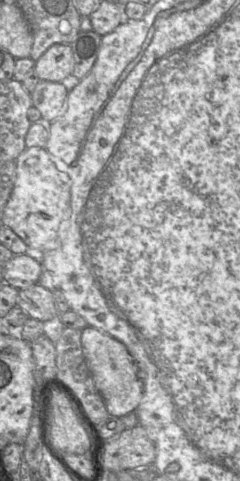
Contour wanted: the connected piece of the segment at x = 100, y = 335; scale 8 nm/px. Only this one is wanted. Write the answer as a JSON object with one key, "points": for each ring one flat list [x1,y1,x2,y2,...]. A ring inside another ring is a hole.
{"points":[[91,326,82,329,81,345,93,382,105,402,108,414,119,418,134,412,143,396,143,381,141,371,130,360,127,348,118,340]]}

